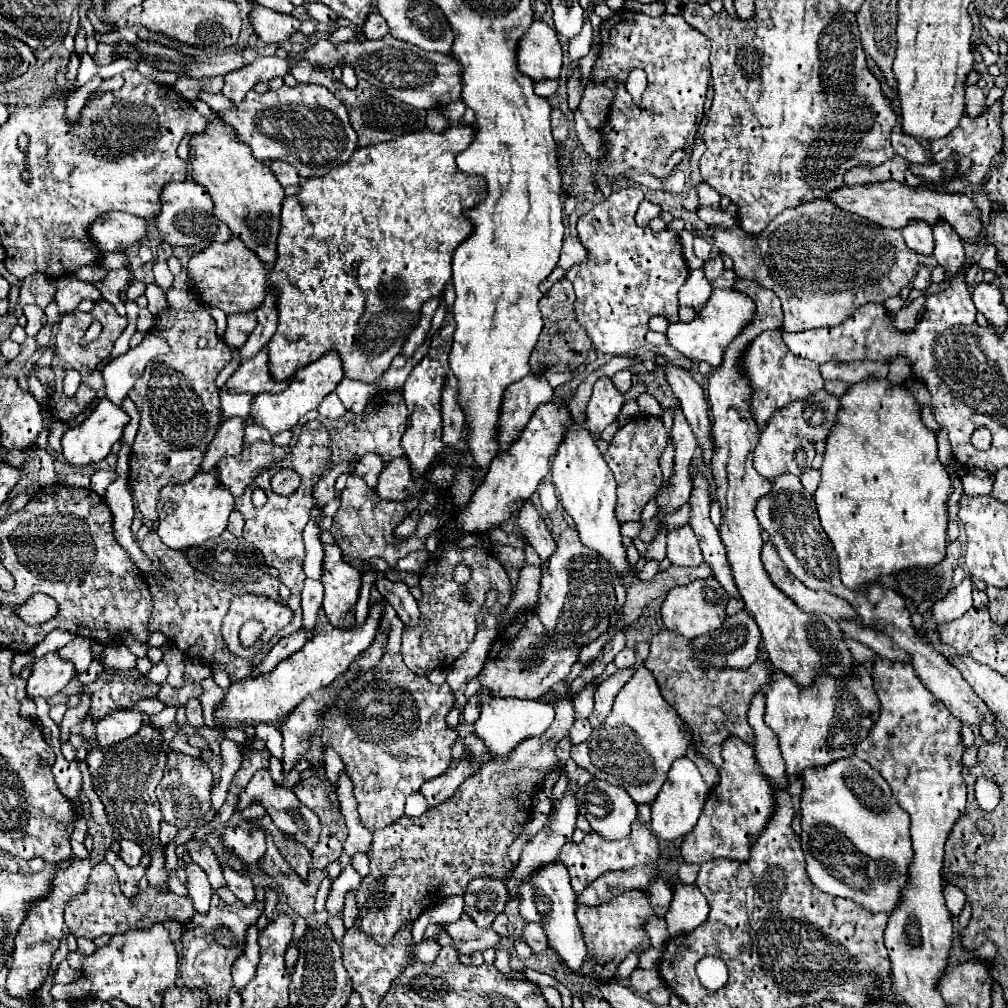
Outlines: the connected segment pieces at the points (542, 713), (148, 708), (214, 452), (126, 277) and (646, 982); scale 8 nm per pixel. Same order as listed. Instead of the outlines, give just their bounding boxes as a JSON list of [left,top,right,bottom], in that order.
[[474,694,554,760],[136,698,166,716],[202,418,244,472],[94,268,132,318],[630,968,662,994]]

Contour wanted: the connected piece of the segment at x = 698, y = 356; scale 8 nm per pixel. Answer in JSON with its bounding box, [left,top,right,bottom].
[666,288,754,366]

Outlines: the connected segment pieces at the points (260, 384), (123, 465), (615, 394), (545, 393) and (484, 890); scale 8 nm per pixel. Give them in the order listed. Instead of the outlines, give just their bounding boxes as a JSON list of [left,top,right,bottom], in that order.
[[226,348,288,394],[104,444,156,576],[586,378,624,436],[498,376,554,450],[464,876,508,928]]

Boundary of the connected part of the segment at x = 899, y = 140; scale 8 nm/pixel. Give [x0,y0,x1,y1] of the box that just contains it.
[892,126,932,164]

